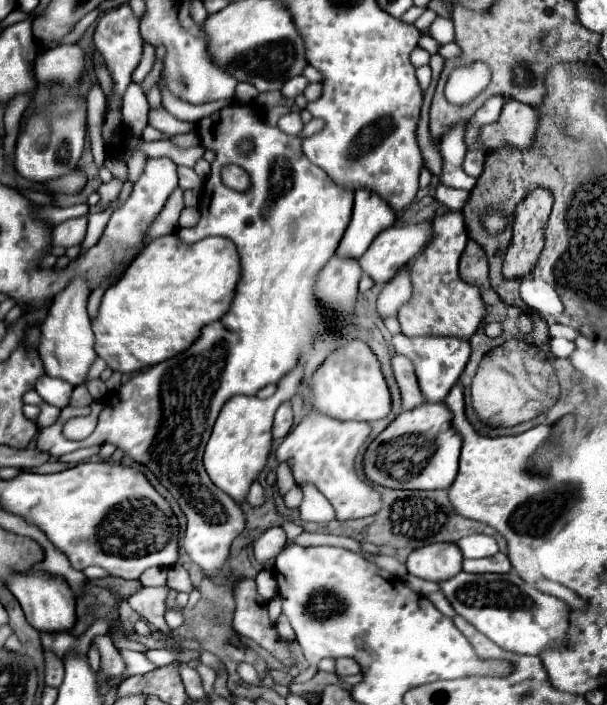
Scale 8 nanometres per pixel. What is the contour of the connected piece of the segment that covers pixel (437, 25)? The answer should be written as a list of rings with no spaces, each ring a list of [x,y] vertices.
[[[436,18],[432,24],[430,24],[430,36],[434,40],[438,40],[440,44],[448,44],[454,40],[454,26],[450,20],[446,18]]]

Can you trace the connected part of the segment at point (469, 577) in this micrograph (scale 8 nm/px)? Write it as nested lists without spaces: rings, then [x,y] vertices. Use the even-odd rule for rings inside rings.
[[[514,570],[508,572],[508,574],[458,572],[454,578],[442,580],[442,584],[438,582],[438,586],[440,586],[442,594],[448,598],[448,602],[452,604],[452,608],[456,610],[456,614],[466,618],[470,624],[476,626],[476,630],[480,630],[484,636],[488,636],[492,642],[496,642],[500,648],[504,648],[508,652],[538,656],[542,650],[558,644],[570,628],[570,622],[568,622],[568,616],[566,616],[570,612],[570,608],[562,600],[558,600],[554,596],[548,596],[548,594],[540,592],[538,588],[534,588],[532,584],[524,582]]]

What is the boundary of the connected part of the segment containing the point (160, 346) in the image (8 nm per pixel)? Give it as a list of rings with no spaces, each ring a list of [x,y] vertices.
[[[178,234],[154,238],[138,254],[124,276],[104,292],[98,318],[92,322],[96,336],[96,354],[106,360],[108,368],[128,374],[154,366],[188,350],[206,324],[220,320],[228,312],[236,294],[240,272],[242,270],[236,246],[232,240],[226,240],[222,236],[210,236],[194,244],[184,244]]]

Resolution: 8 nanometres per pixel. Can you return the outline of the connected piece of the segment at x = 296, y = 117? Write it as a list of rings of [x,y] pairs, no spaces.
[[[290,112],[278,120],[278,126],[286,134],[300,134],[304,122],[300,120],[300,112]]]

